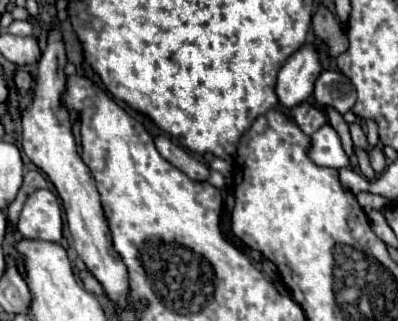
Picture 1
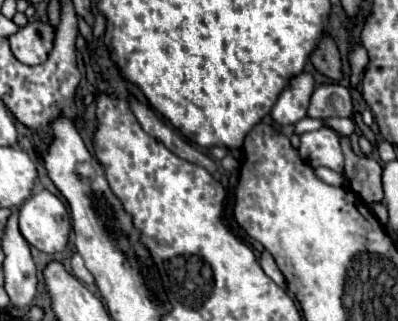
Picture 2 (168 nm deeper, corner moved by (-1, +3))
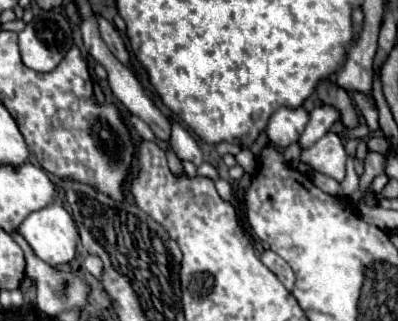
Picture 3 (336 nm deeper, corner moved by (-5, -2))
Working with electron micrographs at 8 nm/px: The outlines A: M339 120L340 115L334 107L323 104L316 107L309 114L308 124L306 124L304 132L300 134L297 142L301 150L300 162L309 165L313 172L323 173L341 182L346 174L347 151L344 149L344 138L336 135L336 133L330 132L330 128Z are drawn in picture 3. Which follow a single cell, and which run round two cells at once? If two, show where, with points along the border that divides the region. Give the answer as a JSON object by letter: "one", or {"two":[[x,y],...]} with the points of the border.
{"A":{"two":[[329,132],[326,132],[312,144],[301,150]]}}

